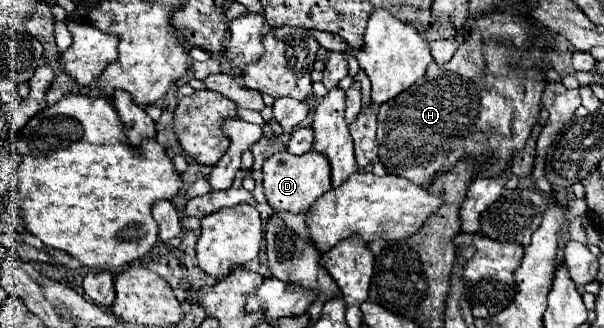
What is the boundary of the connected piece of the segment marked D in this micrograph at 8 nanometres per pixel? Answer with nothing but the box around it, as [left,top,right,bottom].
[262,151,332,213]

